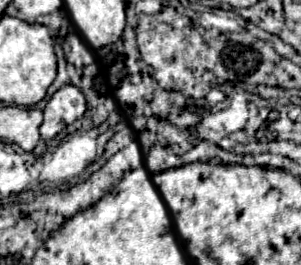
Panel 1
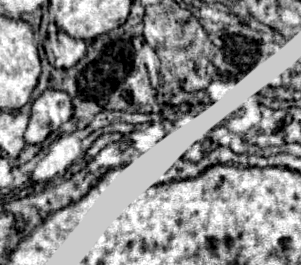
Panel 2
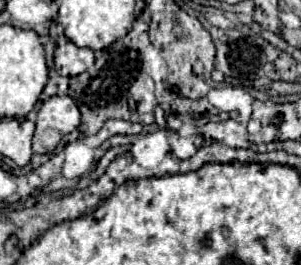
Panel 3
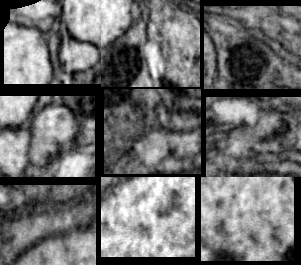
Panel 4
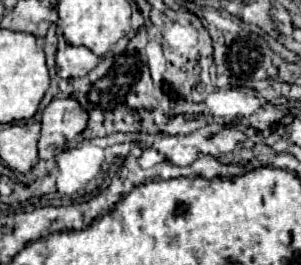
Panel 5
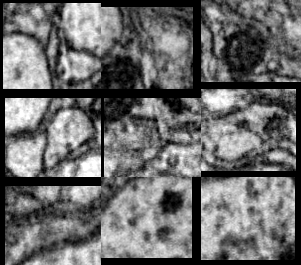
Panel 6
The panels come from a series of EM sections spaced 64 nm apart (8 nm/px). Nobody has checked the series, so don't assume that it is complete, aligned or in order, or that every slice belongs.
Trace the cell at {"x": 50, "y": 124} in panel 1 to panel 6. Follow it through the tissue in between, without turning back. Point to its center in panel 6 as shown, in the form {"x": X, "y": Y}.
{"x": 72, "y": 128}

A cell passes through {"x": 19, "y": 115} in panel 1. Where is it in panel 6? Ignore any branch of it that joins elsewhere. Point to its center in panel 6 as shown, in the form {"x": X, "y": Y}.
{"x": 25, "y": 156}

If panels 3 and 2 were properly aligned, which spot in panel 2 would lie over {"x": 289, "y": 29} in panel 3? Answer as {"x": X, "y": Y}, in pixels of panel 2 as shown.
{"x": 283, "y": 23}

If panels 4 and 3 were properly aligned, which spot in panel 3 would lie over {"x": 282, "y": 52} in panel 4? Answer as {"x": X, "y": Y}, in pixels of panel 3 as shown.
{"x": 279, "y": 46}

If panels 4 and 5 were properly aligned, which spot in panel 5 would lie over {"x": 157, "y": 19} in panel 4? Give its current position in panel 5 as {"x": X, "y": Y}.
{"x": 158, "y": 21}

